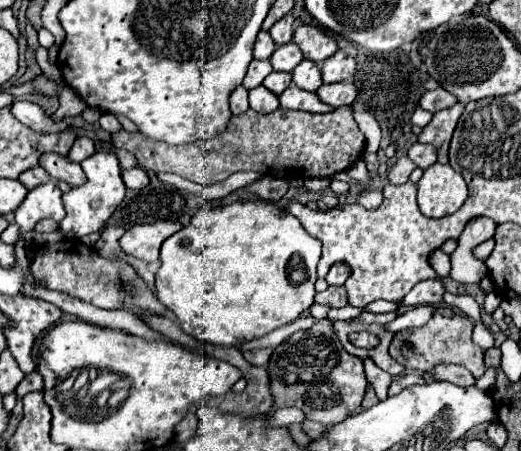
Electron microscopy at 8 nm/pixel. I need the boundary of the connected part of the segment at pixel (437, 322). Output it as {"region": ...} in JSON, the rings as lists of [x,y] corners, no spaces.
{"region":[[[439,307],[439,309],[435,309],[435,313],[427,325],[395,333],[389,349],[391,349],[393,359],[397,363],[401,363],[407,371],[427,373],[427,371],[433,371],[437,365],[451,365],[453,363],[453,365],[467,367],[479,379],[485,371],[483,349],[479,349],[471,341],[471,331],[473,331],[471,319],[461,317],[451,307]]]}

